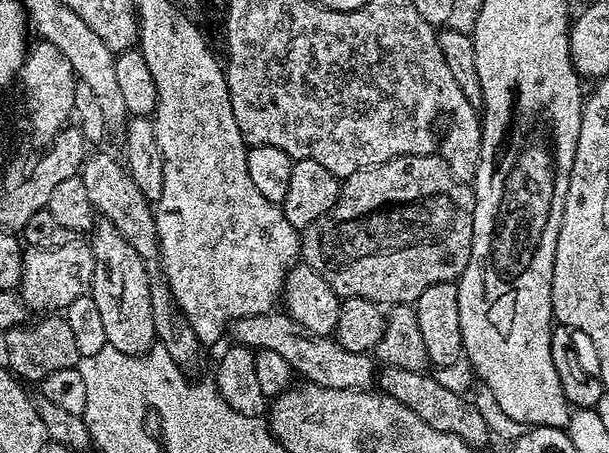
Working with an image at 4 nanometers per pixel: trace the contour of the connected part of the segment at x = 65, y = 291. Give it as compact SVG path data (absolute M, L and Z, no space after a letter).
M86 242L61 245L61 249L27 249L23 252L23 272L19 278L17 294L32 312L59 313L77 301L77 297L90 292L94 273L93 253Z

